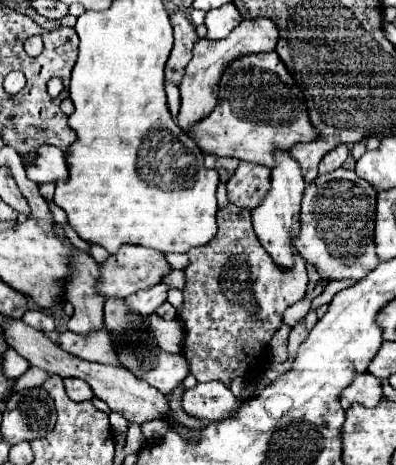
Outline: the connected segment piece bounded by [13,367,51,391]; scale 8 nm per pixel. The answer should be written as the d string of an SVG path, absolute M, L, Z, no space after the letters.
M31 367L23 377L19 377L13 383L13 391L23 391L23 389L31 389L31 387L39 387L43 385L43 381L51 377L47 371L41 371L39 367Z

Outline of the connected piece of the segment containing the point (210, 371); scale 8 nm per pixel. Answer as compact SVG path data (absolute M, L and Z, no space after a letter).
M229 203L225 209L219 209L217 213L217 235L203 247L193 247L187 255L191 259L191 265L185 269L185 289L183 289L183 311L179 315L179 321L185 329L185 343L183 343L183 355L189 361L191 373L199 383L205 381L221 381L227 387L231 385L233 377L247 379L255 371L263 371L267 367L267 345L273 337L273 331L281 327L283 313L293 303L301 301L305 297L307 289L307 273L305 273L305 259L297 253L295 255L295 267L289 271L281 271L273 259L267 255L267 251L261 247L253 225L249 221L249 211L235 207Z

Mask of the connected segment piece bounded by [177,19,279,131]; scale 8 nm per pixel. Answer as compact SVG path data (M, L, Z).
M245 19L239 27L235 27L231 31L231 35L227 39L221 39L221 41L201 39L201 41L197 41L197 45L193 49L193 59L189 61L183 83L179 87L179 91L181 91L181 111L177 115L179 127L183 131L189 131L191 125L205 119L213 111L213 107L217 103L217 91L219 91L217 85L219 85L219 79L221 79L227 63L231 63L233 59L247 55L247 53L273 51L277 41L279 41L279 29L271 19Z

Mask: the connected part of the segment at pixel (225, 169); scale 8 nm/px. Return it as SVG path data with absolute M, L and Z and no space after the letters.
M219 157L217 159L217 167L215 169L217 169L217 173L219 173L223 183L227 183L231 179L231 175L237 169L237 165L239 165L239 159L233 159L233 157Z

